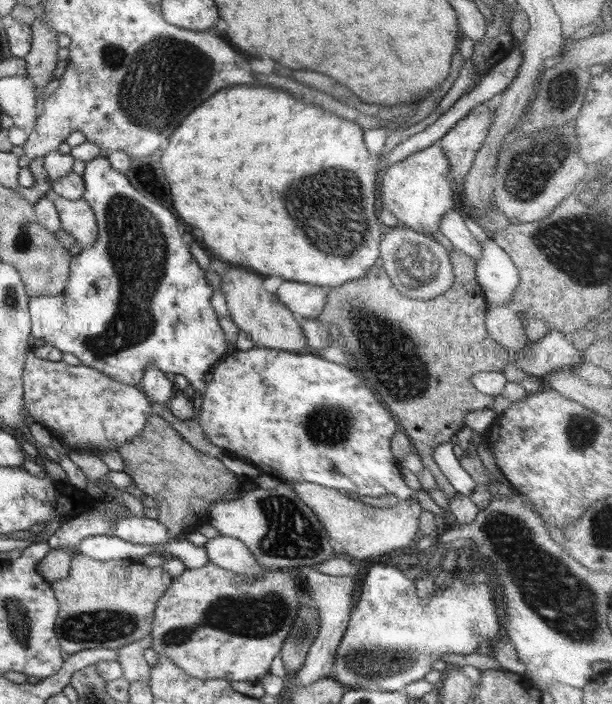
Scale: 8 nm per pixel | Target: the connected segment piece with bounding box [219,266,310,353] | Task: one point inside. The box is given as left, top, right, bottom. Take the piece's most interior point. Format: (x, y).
(268, 323)

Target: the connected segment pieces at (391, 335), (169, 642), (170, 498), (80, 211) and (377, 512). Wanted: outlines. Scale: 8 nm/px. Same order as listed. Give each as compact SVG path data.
M456 248L451 250L449 255L455 277L452 286L441 295L428 300L405 297L392 285L384 267L374 265L364 278L331 288L323 311L317 319L329 328L331 326L338 328L341 334L341 347L352 354L356 370L360 370L368 387L377 392L386 408L393 412L400 429L414 444L413 449L422 460L423 468L435 476L437 486L450 502L458 493L434 462L432 453L438 444L450 443L452 437L464 427L467 412L493 407L493 397L474 388L469 378L478 372L503 372L512 360L513 354L488 336L484 326L488 302L475 277L477 260Z
M208 562L208 565L202 568L187 568L182 574L173 577L172 582L166 589L166 592L158 599L154 609L153 621L151 624L151 648L161 656L167 656L178 668L185 670L190 676L200 680L224 679L229 680L246 680L246 682L260 683L260 681L269 673L274 657L281 652L283 642L286 640L288 633L292 630L292 625L300 608L298 593L302 590L299 588L302 578L296 571L282 570L276 568L265 568L265 573L257 578L247 578L241 574L236 574L230 570L224 570Z
M152 413L148 416L146 425L142 432L130 443L122 444L119 449L120 457L124 461L123 471L129 474L136 484L137 493L143 496L150 496L159 505L158 522L161 522L167 529L169 538L177 538L180 532L188 532L199 525L206 523L208 507L220 500L238 500L246 492L256 490L259 486L251 477L238 476L232 473L220 459L210 457L192 447L182 436L172 428L170 422Z
M58 196L53 203L59 212L61 229L71 234L82 249L93 246L98 229L92 207L83 198L68 200Z
M287 482L298 499L319 518L329 537L334 541L339 554L352 558L382 556L404 546L412 545L419 532L418 518L423 508L415 498L400 501L390 508L376 508L360 500L352 500L344 493L308 482Z

